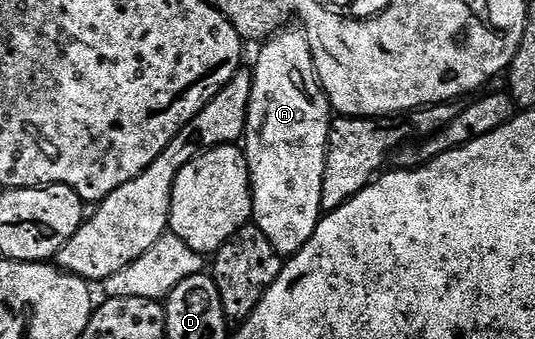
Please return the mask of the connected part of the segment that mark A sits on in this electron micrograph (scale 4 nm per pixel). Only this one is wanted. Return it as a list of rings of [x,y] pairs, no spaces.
[[[297,26],[289,27],[261,44],[262,52],[252,66],[244,136],[254,195],[252,223],[283,257],[304,249],[324,214],[324,165],[332,122],[332,108],[314,68],[306,34]]]

